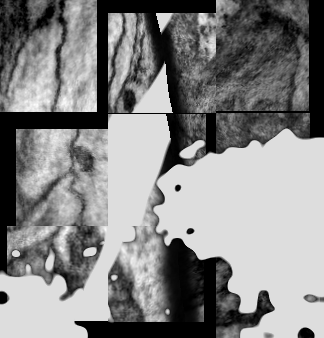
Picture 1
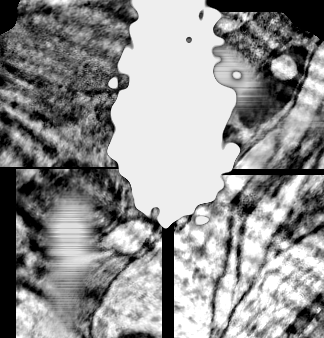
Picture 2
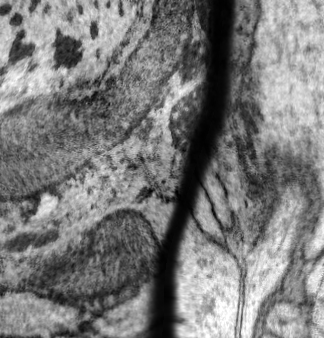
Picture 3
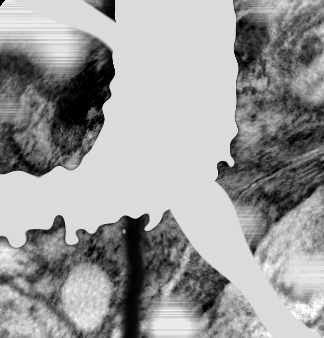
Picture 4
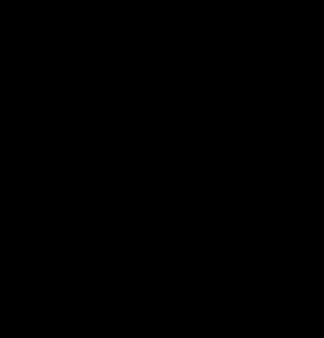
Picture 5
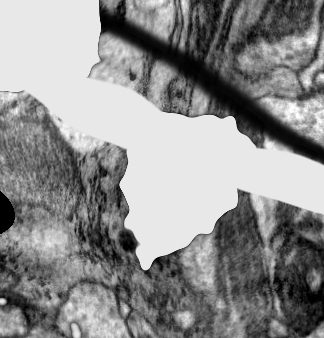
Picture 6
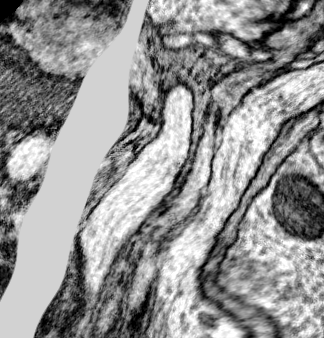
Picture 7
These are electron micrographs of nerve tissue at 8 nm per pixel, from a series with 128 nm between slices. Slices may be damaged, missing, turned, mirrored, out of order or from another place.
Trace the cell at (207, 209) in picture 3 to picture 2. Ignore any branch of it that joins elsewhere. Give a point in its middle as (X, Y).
(231, 182)

